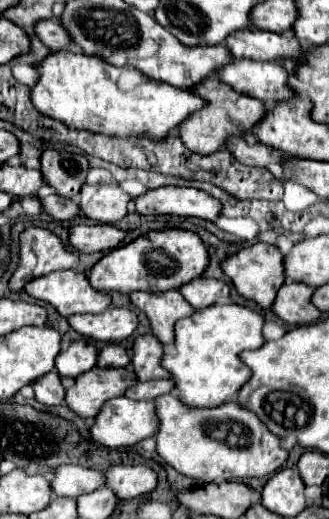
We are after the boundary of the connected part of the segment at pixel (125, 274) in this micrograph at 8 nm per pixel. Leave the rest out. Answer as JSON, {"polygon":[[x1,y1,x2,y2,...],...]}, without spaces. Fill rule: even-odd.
{"polygon":[[166,229,150,231,136,241,116,247,106,253,88,273,88,279,98,291,170,291,198,279,210,263,210,255,202,239,192,231]]}

